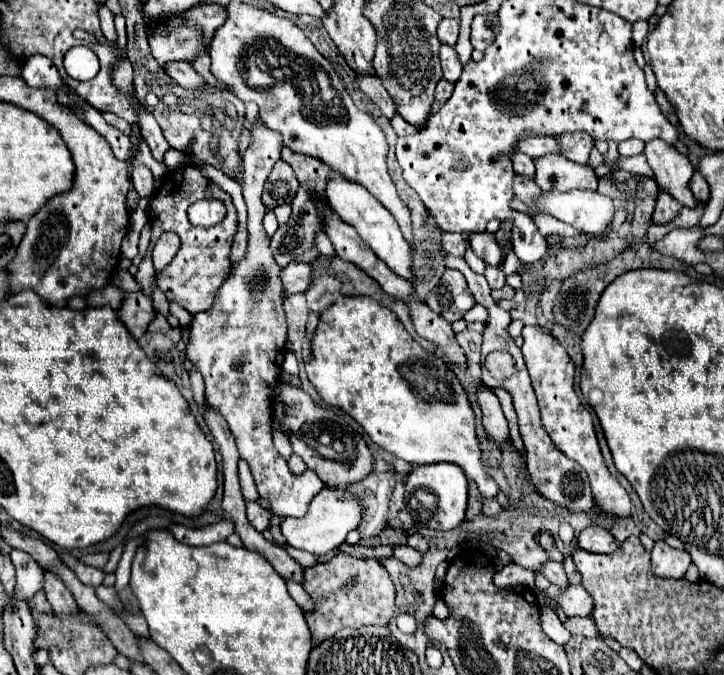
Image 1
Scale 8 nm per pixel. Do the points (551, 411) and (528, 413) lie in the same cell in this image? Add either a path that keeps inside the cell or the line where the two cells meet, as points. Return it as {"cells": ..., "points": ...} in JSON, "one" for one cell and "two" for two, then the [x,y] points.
{"cells":"two","points":[[530,379],[538,400],[542,425],[544,426],[546,433],[552,438],[554,445],[557,445],[558,449],[562,450]]}

